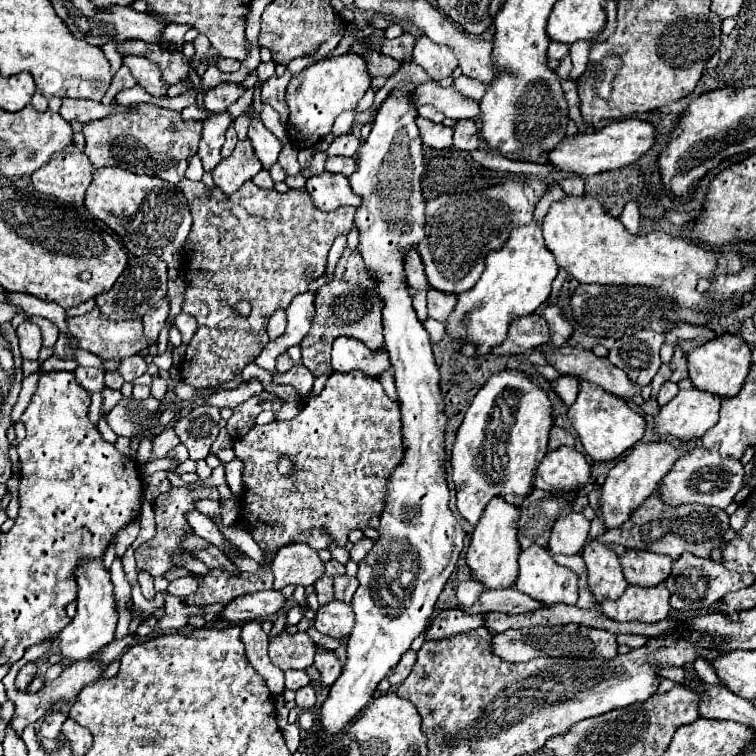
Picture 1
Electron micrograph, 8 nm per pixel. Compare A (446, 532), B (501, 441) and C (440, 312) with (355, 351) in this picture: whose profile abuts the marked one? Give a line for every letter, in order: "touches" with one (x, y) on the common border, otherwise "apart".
A: touches (388, 357)
B: apart
C: apart

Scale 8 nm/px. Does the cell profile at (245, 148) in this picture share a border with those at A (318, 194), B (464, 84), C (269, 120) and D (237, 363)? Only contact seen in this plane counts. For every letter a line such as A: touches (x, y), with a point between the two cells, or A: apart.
A: apart
B: apart
C: apart
D: touches (234, 191)

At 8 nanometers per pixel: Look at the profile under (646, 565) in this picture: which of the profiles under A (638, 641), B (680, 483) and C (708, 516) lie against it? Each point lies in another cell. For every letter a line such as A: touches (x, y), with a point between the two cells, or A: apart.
A: apart
B: apart
C: touches (651, 551)

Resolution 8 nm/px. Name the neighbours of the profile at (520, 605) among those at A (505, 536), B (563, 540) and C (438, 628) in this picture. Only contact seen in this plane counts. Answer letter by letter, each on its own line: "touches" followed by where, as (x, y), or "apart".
A: touches (499, 588)
B: apart
C: touches (469, 613)

